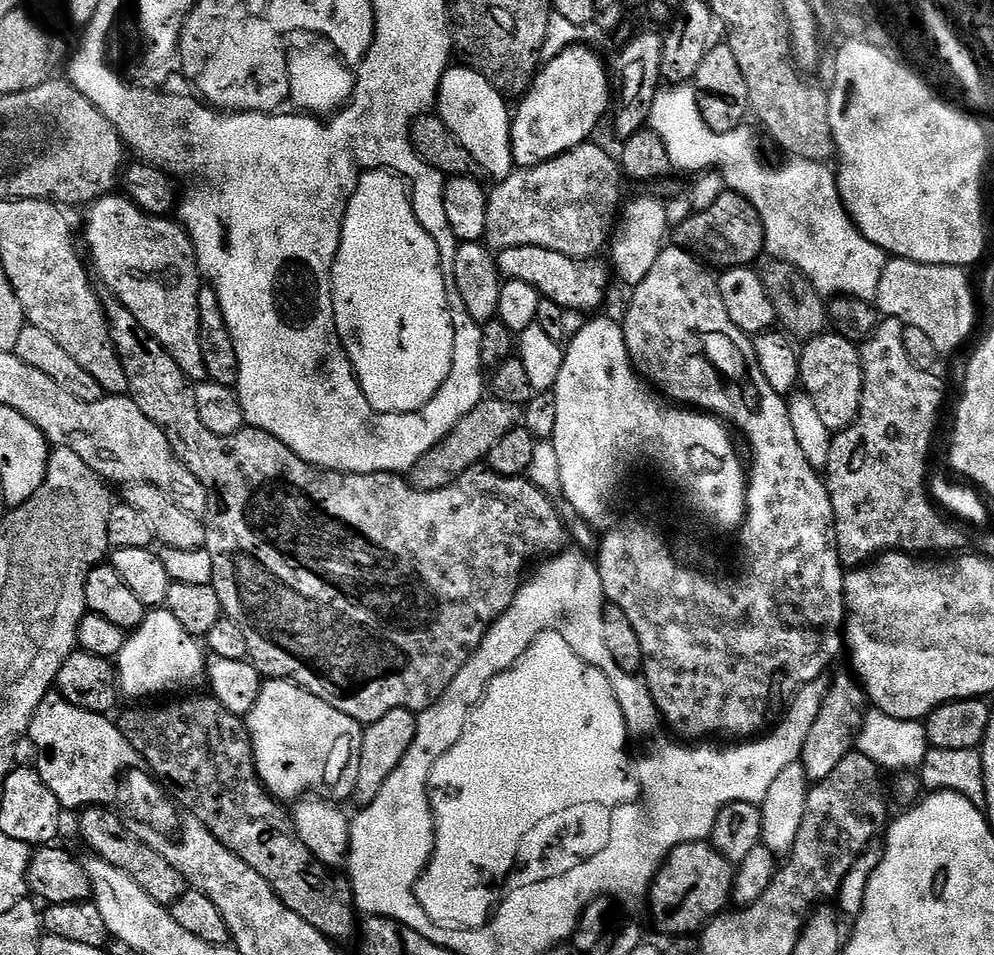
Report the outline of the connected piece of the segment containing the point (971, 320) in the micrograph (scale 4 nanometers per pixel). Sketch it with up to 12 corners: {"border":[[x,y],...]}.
{"border":[[892,258],[874,303],[963,346],[976,296],[963,268]]}

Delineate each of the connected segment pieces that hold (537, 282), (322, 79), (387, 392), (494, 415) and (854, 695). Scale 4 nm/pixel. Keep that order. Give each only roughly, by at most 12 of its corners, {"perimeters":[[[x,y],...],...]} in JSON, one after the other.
{"perimeters":[[[542,246],[499,249],[501,277],[588,312],[608,292],[600,258]],[[300,34],[289,53],[289,97],[335,113],[355,75],[322,38]],[[361,172],[332,262],[379,412],[418,412],[456,327],[409,185]],[[481,400],[410,470],[444,488],[521,427],[521,405]],[[855,675],[831,677],[802,757],[824,780],[857,747],[870,704]]]}

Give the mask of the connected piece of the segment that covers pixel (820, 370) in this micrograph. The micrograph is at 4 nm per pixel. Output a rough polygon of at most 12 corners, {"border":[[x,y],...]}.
{"border":[[828,330],[800,348],[800,384],[835,434],[858,418],[857,341]]}

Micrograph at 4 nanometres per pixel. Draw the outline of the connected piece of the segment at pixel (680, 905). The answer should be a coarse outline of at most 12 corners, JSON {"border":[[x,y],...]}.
{"border":[[711,843],[679,844],[650,889],[668,934],[729,907],[736,871]]}

